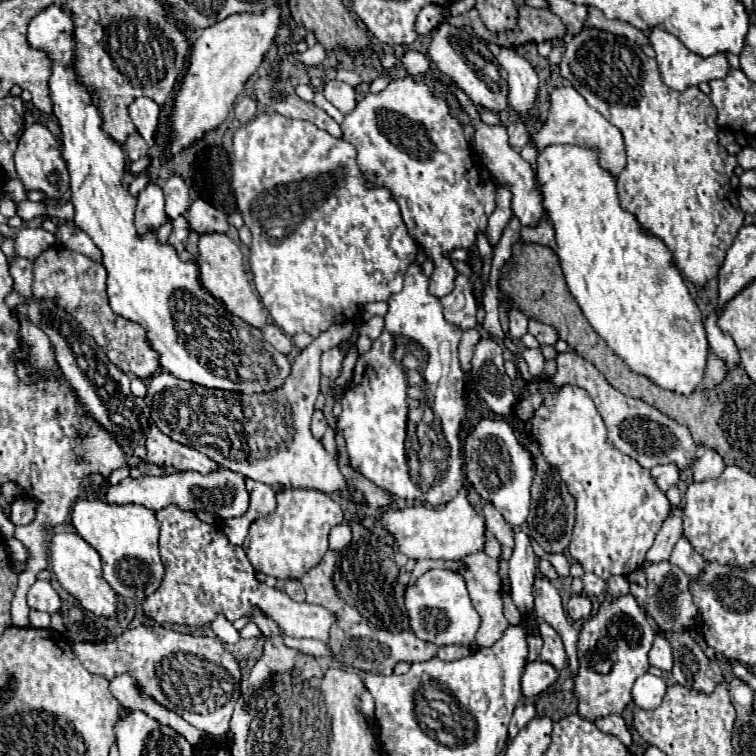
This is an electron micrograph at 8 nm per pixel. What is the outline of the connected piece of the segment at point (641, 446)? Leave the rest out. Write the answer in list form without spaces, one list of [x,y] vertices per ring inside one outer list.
[[[574,350],[558,354],[556,362],[558,362],[558,370],[554,374],[554,384],[558,384],[558,386],[560,384],[576,384],[576,386],[588,390],[588,394],[592,396],[592,400],[608,428],[608,442],[612,442],[618,450],[632,456],[644,468],[654,468],[658,464],[676,462],[678,468],[684,470],[686,466],[692,464],[692,460],[696,458],[696,444],[690,436],[690,430],[686,430],[686,426],[680,426],[678,422],[674,422],[672,418],[668,418],[666,414],[656,410],[654,406],[648,406],[642,400],[636,400],[636,398],[630,398],[630,396],[618,392],[614,386],[610,386],[606,382],[606,378],[596,370],[594,364],[586,362]]]

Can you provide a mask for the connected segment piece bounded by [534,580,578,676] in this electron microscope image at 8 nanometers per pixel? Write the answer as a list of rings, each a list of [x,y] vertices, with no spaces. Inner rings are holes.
[[[534,580],[534,612],[540,620],[548,622],[564,640],[570,672],[578,674],[578,632],[568,622],[558,590],[550,584],[550,580]]]

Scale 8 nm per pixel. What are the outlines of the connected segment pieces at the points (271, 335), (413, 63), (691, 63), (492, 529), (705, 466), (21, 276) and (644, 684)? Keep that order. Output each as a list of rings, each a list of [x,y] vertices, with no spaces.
[[[268,324],[266,328],[264,328],[264,338],[278,350],[278,352],[282,352],[282,354],[290,354],[292,352],[292,338],[290,336],[286,336],[278,326],[274,326],[274,324]]]
[[[412,50],[406,52],[404,58],[402,58],[402,62],[404,62],[408,74],[412,74],[412,76],[424,76],[424,74],[430,72],[430,62],[420,52],[412,52]]]
[[[654,28],[648,36],[654,52],[656,52],[656,62],[658,62],[658,68],[660,68],[660,76],[662,76],[662,82],[666,86],[670,86],[672,90],[686,90],[690,86],[698,86],[702,82],[712,82],[712,80],[722,80],[726,78],[728,74],[728,62],[726,62],[726,56],[724,54],[716,54],[714,58],[698,58],[696,54],[690,54],[682,42],[678,42],[672,34],[668,34],[666,30],[660,30],[660,28]]]
[[[486,502],[482,506],[480,514],[486,520],[486,532],[490,532],[492,536],[496,536],[496,540],[502,546],[502,560],[508,560],[510,554],[512,554],[512,548],[514,548],[514,540],[512,540],[510,526],[506,524],[506,520],[502,518],[502,514],[498,514],[498,510],[490,502]]]
[[[702,450],[702,454],[692,464],[694,482],[716,478],[722,470],[724,470],[724,462],[716,450]]]
[[[16,256],[10,264],[10,276],[14,278],[14,290],[22,294],[24,298],[32,296],[30,284],[32,284],[32,262],[26,258]]]
[[[642,674],[632,688],[632,700],[638,708],[642,710],[652,710],[660,706],[664,694],[666,694],[666,682],[664,678],[652,676],[652,674]]]

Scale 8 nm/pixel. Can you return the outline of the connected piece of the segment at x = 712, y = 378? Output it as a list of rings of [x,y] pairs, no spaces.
[[[710,350],[708,352],[708,360],[706,360],[706,374],[704,374],[704,384],[702,386],[706,386],[706,388],[716,386],[718,382],[722,382],[726,372],[728,372],[726,362]]]

